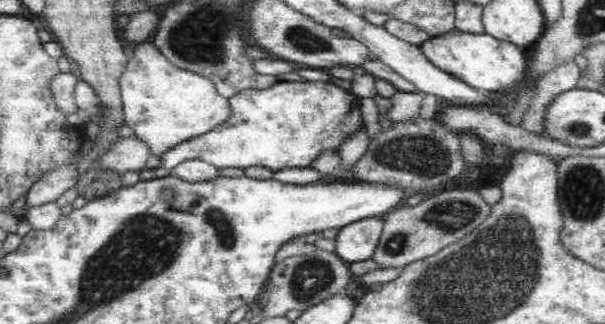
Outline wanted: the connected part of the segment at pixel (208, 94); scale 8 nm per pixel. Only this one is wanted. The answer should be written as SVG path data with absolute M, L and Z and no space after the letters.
M149 41L136 44L132 52L118 82L123 124L147 146L150 155L159 158L184 140L205 135L228 120L228 99L219 96L207 78L173 66Z

